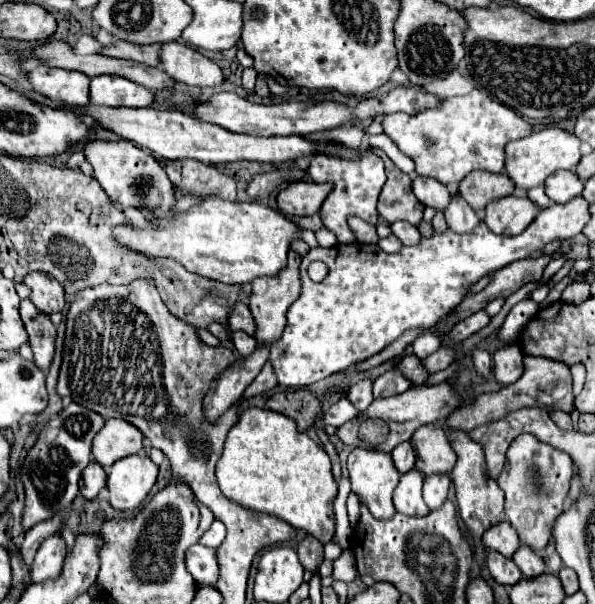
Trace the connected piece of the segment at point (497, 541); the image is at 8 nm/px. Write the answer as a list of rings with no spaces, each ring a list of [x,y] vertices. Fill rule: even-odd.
[[[502,521],[494,527],[490,527],[488,531],[484,531],[482,545],[486,549],[502,553],[504,557],[512,557],[516,553],[516,549],[520,547],[520,541],[518,541],[516,529],[512,529],[512,525],[508,521]]]

